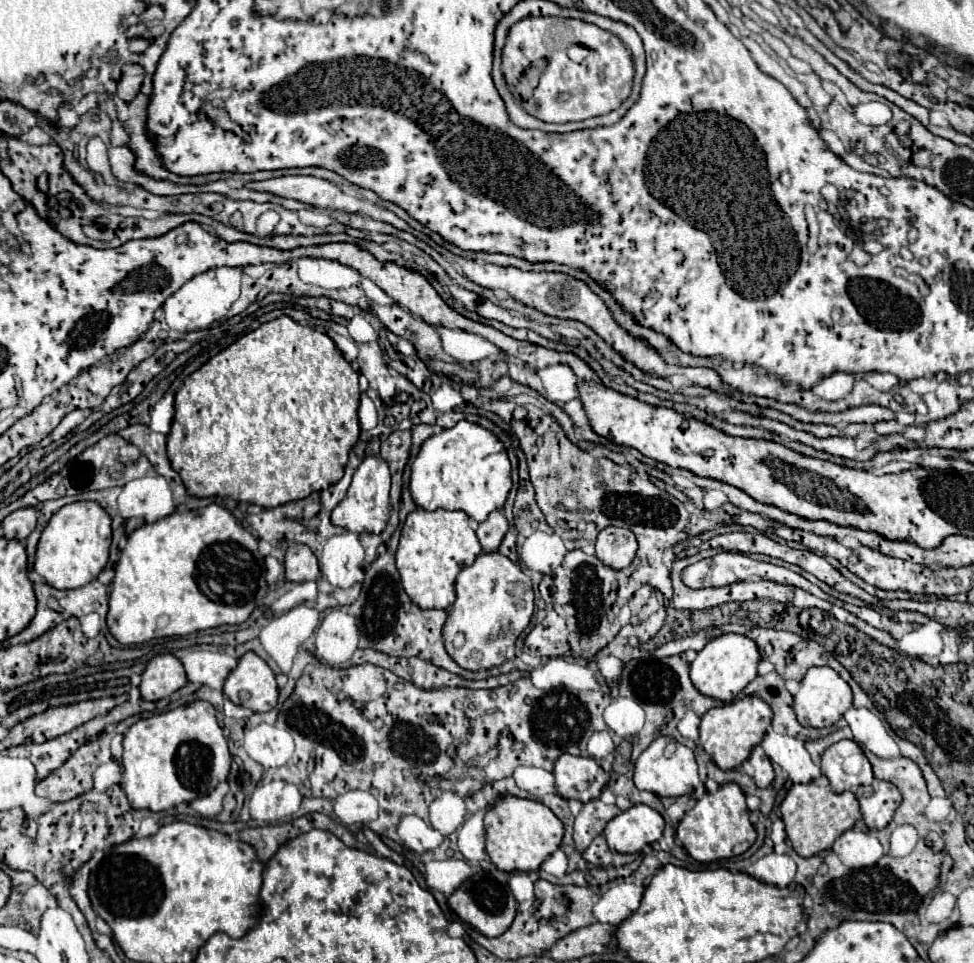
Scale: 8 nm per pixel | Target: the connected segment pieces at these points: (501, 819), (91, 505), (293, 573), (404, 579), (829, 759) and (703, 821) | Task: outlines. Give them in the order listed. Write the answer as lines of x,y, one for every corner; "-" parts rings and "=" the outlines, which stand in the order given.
498,798
484,816
486,826
486,852
490,860
502,872
538,872
542,862
560,846
564,824
554,816
554,812
534,800
522,798
=
74,502
60,508
40,536
34,570
56,590
80,588
96,580
108,562
112,542
110,522
110,516
96,502
=
290,544
288,546
284,568
286,568
284,576
290,582
306,582
306,580
318,580
320,578
316,556
304,544
=
414,510
402,526
396,552
396,568
404,592
422,610
450,608
454,604
454,578
462,570
462,564
472,564
480,552
480,542
464,512
=
840,740
826,748
820,768
830,780
832,792
836,794
856,790
858,786
870,784
874,780
872,766
854,740
=
724,784
718,792
706,792
692,810
684,814
676,828
678,842
698,862
714,862
744,854
756,842
756,830
750,822
744,792
738,784

